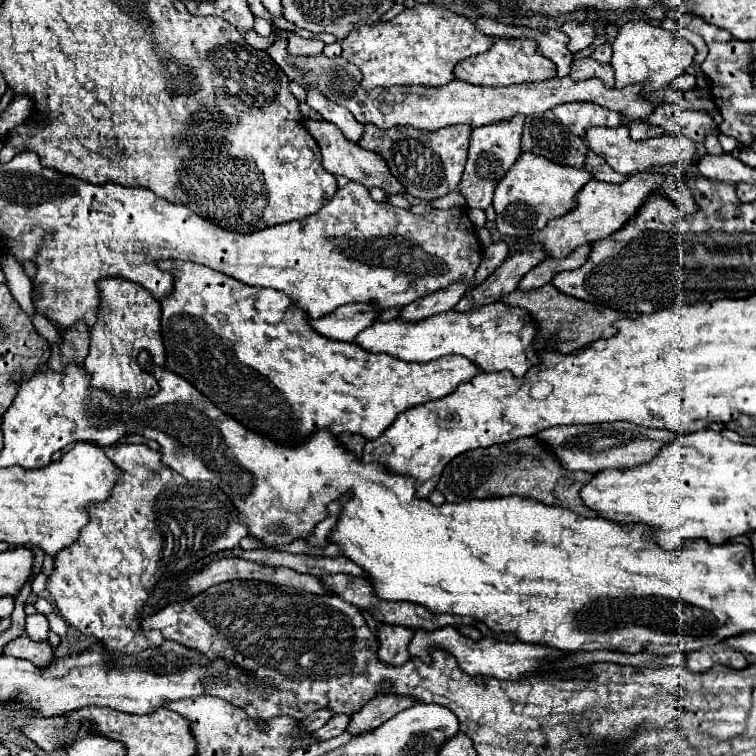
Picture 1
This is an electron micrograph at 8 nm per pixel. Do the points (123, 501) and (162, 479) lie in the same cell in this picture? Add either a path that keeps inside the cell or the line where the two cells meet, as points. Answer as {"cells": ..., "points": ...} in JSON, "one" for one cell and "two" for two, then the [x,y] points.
{"cells":"one","points":[[144,494]]}

